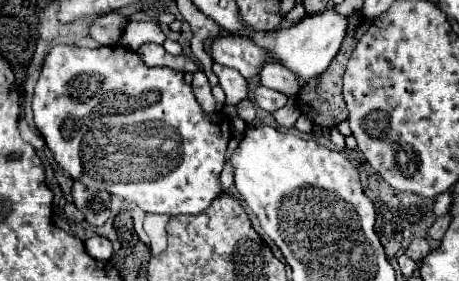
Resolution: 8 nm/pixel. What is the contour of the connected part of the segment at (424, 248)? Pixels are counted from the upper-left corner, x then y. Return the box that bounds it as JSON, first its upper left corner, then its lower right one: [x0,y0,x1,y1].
[406,239,432,261]

